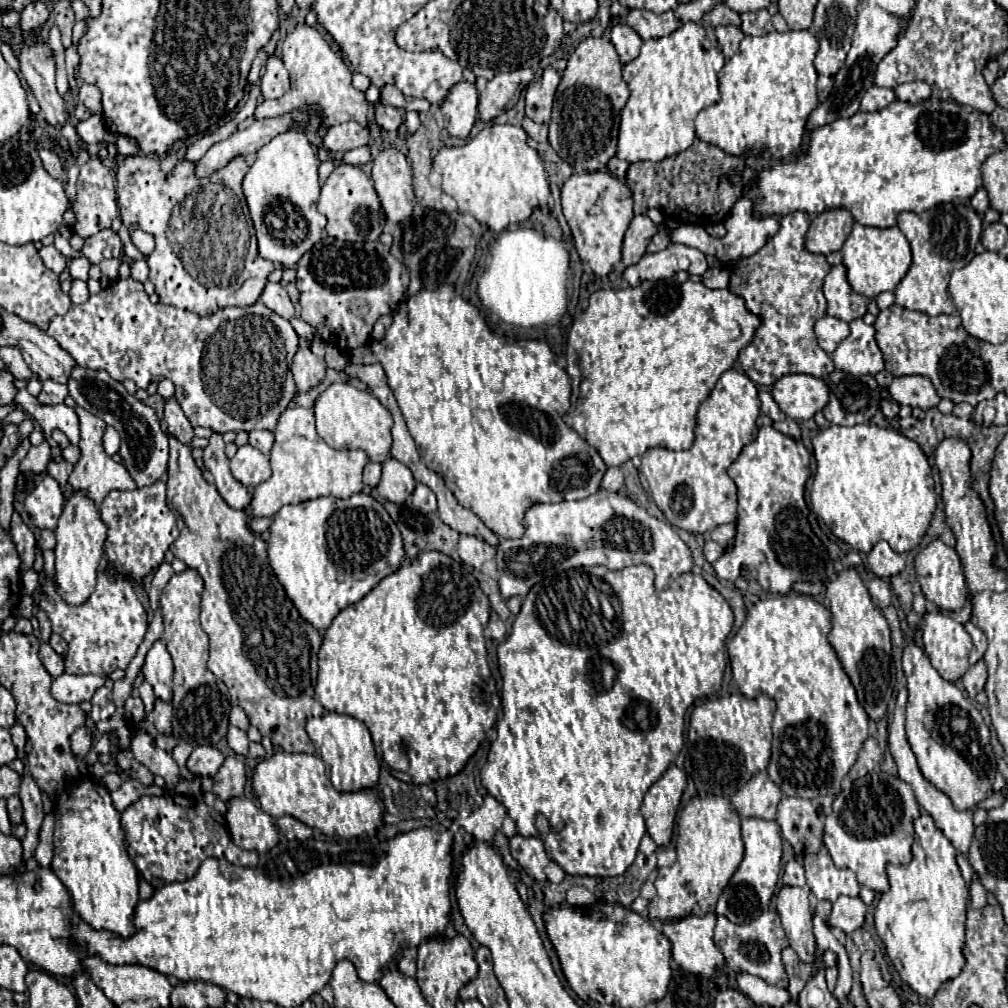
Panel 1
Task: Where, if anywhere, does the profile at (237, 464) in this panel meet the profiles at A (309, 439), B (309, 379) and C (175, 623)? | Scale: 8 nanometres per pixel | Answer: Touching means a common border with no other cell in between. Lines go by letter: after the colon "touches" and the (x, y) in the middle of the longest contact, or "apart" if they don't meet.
A: touches (270, 474)
B: apart
C: apart

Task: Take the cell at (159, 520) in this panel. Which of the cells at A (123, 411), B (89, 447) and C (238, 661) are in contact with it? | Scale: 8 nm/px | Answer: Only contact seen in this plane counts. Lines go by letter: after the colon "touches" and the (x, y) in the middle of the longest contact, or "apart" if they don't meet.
A: touches (149, 485)
B: touches (117, 490)
C: touches (171, 510)

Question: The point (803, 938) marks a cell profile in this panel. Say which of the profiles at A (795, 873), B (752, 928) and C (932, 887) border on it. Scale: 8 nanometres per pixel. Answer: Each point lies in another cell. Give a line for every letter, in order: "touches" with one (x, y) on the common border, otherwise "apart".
A: touches (793, 886)
B: touches (783, 928)
C: apart

